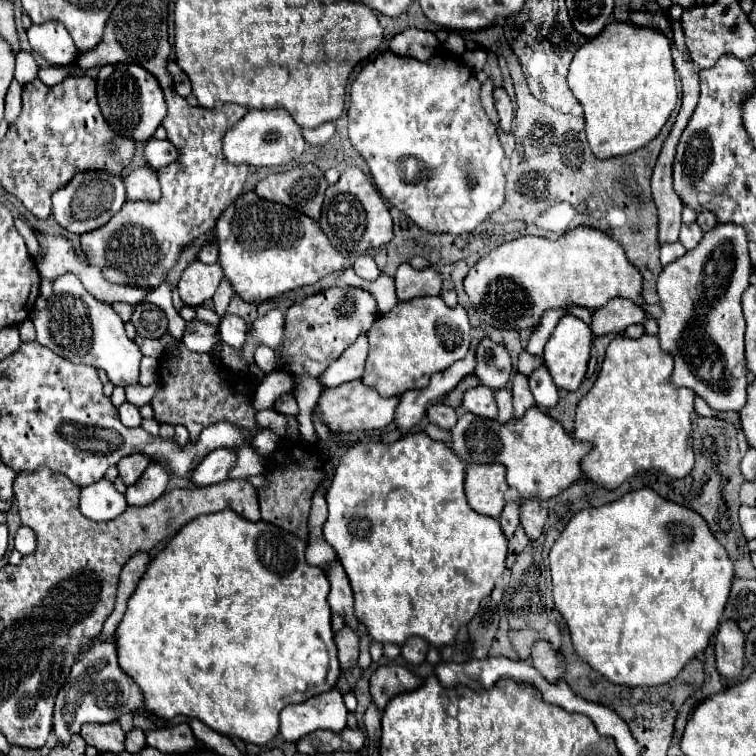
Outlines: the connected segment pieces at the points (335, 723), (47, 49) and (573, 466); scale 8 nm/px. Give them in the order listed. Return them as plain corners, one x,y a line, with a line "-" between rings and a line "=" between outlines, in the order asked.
329,689
327,693
319,693
319,697
311,697
311,701
287,705
281,713
281,735
285,741
299,741
319,729
341,733
347,727
345,719
343,695
337,689
=
57,21
31,25
27,29
27,37
33,51
39,53
49,65
69,65
75,61
75,43
71,41
67,29
63,29
63,25
=
531,407
519,421
509,419
507,423
499,423
497,419
483,419
483,417
475,417
473,413
461,413
459,421
453,425
451,433
451,443
449,447
455,451
457,457
461,457
463,463
501,463
507,469
507,483
509,487
513,487
519,495
521,501
529,501
531,497
539,499
539,501
547,501
551,497
555,497
557,493
561,493
565,487
569,487
575,479
581,477
581,469
579,469
579,461
581,457
587,453
587,449
591,449
591,445
583,443
583,441
575,441
573,437
569,437
561,423
557,423
553,417
549,417
547,413
543,413
537,407

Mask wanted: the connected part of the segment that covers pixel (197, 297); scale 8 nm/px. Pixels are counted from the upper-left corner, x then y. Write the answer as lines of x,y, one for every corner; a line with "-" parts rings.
201,261
189,263
177,287
183,303
191,307
199,307
207,299
211,299
217,285
221,283
221,277
223,277
223,271
219,263
213,263
213,265
205,265

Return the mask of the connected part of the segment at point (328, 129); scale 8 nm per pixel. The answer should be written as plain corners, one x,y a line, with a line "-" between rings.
325,123
317,129
303,129
303,135
305,135
305,141
309,145
323,145
327,143
335,133
335,123

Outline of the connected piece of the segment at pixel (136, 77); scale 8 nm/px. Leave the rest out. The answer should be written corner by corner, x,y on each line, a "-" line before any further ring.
137,63
103,65
97,75
97,101
109,127
121,137
129,137
133,141
149,141
167,113
157,79

